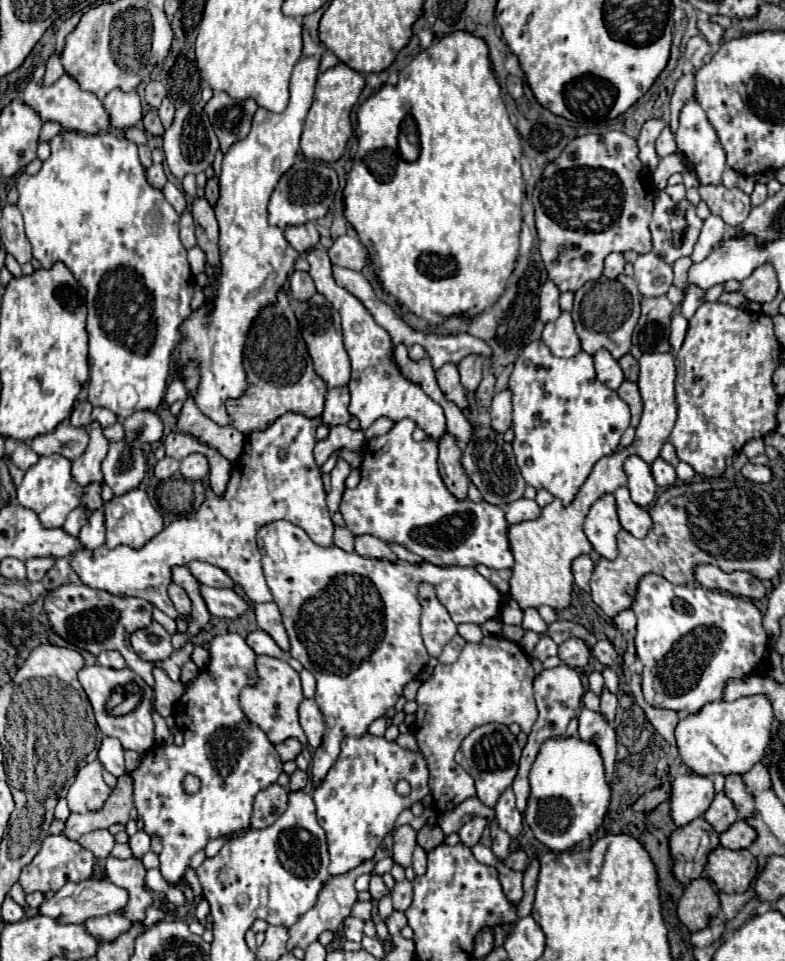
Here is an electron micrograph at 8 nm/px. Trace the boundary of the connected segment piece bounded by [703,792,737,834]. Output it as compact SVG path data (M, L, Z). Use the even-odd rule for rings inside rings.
M719 792L713 798L707 812L703 814L703 818L713 826L715 832L721 834L737 820L737 810L733 810L733 802L729 802L729 798L725 798L723 792Z

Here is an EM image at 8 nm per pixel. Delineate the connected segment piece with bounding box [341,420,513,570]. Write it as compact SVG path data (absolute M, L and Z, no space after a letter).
M399 420L391 432L385 436L377 436L367 442L361 462L361 482L343 494L341 502L341 514L347 524L347 528L361 536L371 534L383 542L401 544L407 550L423 556L431 564L439 566L469 566L475 568L479 564L503 570L513 566L513 554L509 550L507 540L507 520L505 512L499 506L487 504L487 502L471 502L471 500L457 500L453 494L449 494L447 486L443 484L439 470L437 470L437 442L435 440L413 440L415 424L411 420Z

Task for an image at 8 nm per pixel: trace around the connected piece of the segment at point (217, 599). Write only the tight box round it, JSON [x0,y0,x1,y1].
[199,584,247,618]

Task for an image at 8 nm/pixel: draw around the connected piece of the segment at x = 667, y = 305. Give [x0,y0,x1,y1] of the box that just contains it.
[633,296,675,352]

